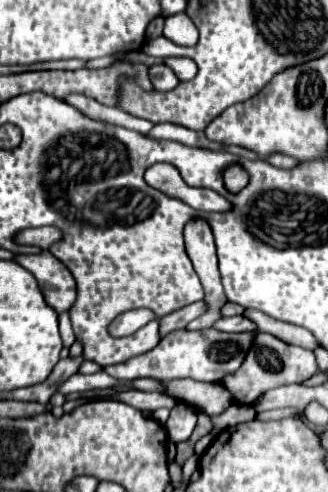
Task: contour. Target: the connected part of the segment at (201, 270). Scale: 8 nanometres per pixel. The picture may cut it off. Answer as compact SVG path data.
M195 218L186 224L183 235L186 253L202 283L205 295L211 295L211 303L213 303L207 305L206 312L200 318L192 320L186 326L188 330L200 330L220 320L222 306L226 304L227 298L220 280L216 248L212 242L210 226L201 218Z

